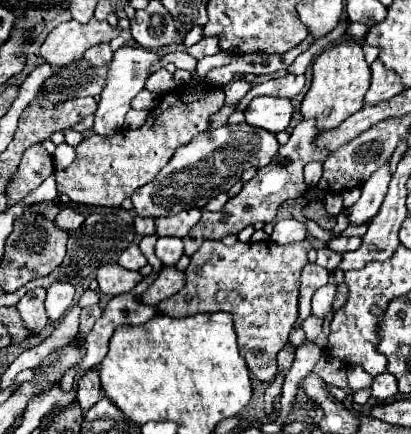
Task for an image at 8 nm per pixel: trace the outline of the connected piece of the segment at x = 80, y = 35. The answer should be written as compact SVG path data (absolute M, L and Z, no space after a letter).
M91 17L85 25L67 21L49 33L41 45L41 57L53 67L63 67L71 61L79 61L89 47L97 43L111 43L119 31L119 27L113 27L107 21L99 21L95 17Z

